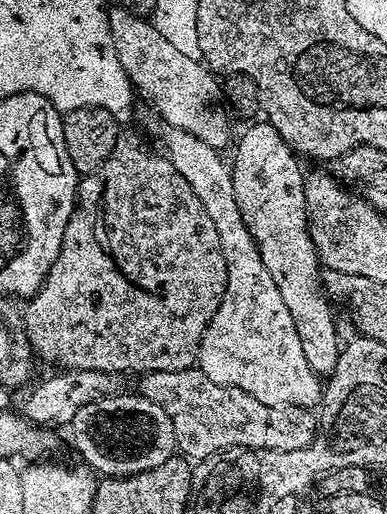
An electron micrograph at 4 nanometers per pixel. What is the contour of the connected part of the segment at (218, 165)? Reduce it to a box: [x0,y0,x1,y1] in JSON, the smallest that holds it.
[163,129,322,408]

